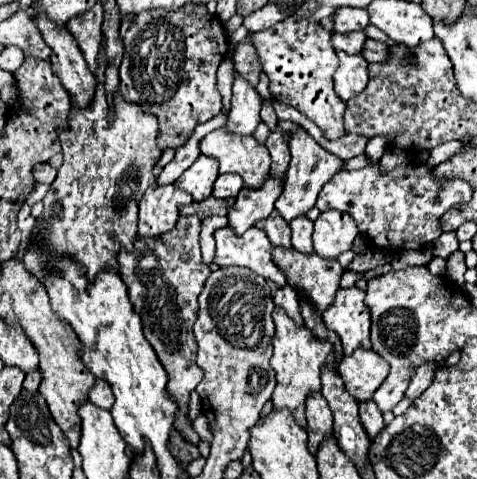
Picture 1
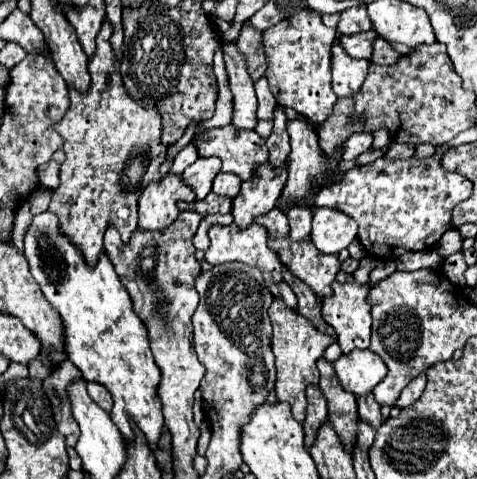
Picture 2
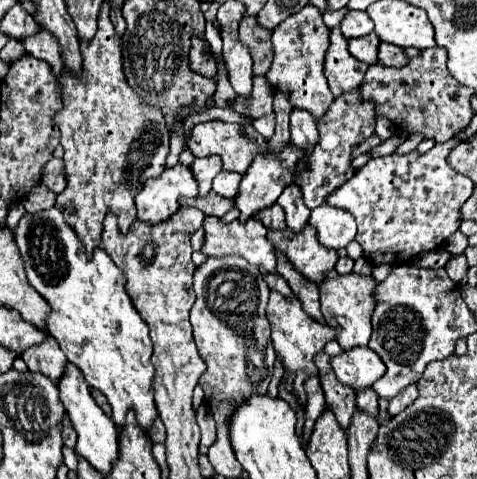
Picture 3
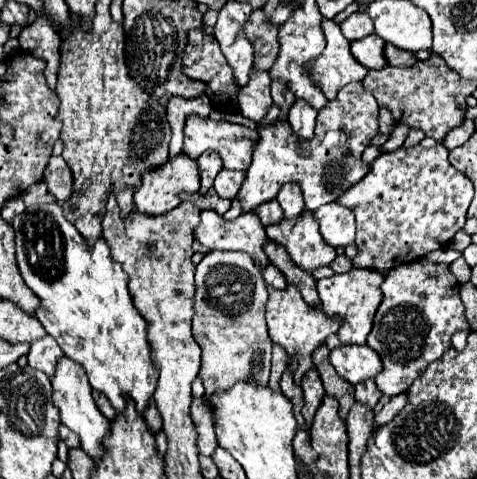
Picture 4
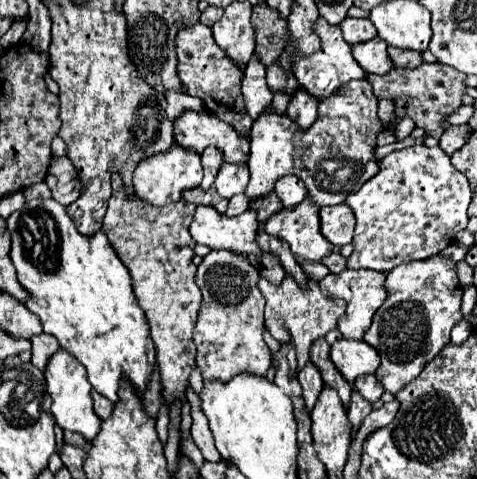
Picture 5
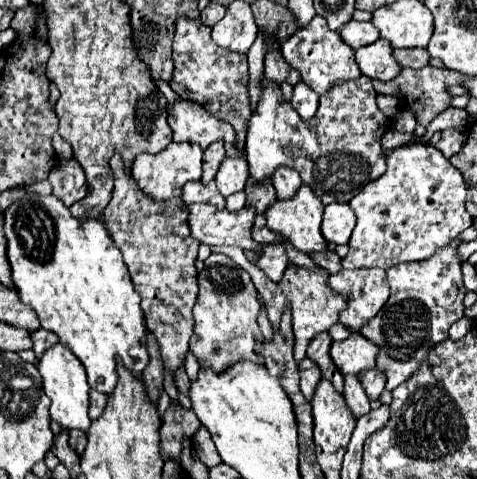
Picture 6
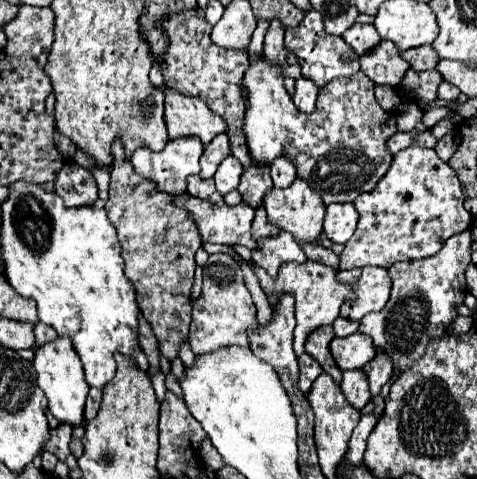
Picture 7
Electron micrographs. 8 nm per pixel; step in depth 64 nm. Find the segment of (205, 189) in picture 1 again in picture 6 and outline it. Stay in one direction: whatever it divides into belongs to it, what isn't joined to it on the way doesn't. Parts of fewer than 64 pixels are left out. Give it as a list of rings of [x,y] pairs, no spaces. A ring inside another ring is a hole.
[[[216,142],[216,144],[210,144],[206,150],[204,150],[204,160],[202,160],[202,168],[204,168],[204,174],[202,174],[202,184],[208,184],[210,180],[214,180],[216,172],[218,172],[218,166],[220,162],[224,160],[224,144]]]

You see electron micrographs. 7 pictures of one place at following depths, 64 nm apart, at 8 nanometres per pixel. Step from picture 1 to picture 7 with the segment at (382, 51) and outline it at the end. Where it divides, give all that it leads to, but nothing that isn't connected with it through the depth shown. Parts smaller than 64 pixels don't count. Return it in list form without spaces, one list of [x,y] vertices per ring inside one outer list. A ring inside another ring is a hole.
[[[420,46],[420,48],[410,48],[400,52],[400,56],[404,56],[404,60],[410,64],[410,68],[414,70],[432,70],[438,64],[438,56],[432,50],[432,46]]]

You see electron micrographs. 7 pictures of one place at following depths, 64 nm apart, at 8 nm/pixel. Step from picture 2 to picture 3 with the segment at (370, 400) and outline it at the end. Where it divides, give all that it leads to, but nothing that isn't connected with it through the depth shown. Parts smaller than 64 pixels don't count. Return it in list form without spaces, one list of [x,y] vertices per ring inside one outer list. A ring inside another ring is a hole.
[[[372,388],[360,390],[356,394],[356,404],[358,404],[358,410],[368,412],[370,416],[378,418],[378,396],[376,396],[376,392]]]

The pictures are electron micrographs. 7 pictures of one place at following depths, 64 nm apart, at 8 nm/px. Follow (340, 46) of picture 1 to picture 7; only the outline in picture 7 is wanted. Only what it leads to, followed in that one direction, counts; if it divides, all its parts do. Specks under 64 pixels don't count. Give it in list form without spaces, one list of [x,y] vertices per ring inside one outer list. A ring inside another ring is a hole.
[[[380,42],[372,52],[366,52],[360,56],[360,70],[376,84],[386,84],[386,86],[398,86],[402,82],[404,72],[410,68],[406,64],[396,46],[392,42]]]

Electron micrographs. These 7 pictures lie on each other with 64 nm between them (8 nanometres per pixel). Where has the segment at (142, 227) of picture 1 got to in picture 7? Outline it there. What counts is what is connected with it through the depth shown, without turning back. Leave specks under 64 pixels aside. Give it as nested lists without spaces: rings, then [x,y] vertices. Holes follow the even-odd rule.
[[[182,138],[170,140],[162,152],[152,152],[148,148],[138,148],[132,156],[132,166],[144,180],[152,180],[160,192],[168,192],[172,196],[180,196],[186,192],[186,178],[192,174],[200,174],[200,156],[204,148],[198,138]]]

